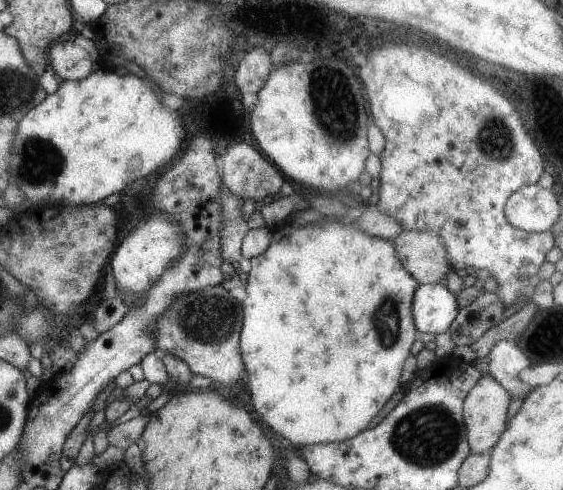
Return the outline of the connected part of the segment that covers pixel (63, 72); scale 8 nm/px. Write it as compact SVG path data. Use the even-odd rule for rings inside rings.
M60 41L50 47L50 69L59 81L78 81L90 75L92 59L90 53L72 41Z

